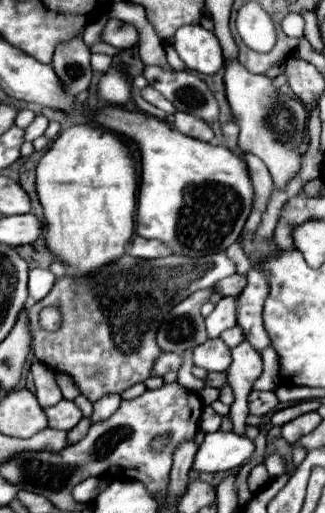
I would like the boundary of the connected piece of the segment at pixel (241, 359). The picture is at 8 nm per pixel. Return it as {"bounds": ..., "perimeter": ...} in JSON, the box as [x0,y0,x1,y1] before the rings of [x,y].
{"bounds":[227,341,263,435],"perimeter":[[[243,341],[231,353],[233,353],[233,363],[227,369],[227,377],[229,377],[229,385],[233,387],[233,393],[235,393],[235,403],[231,405],[229,417],[235,427],[233,431],[245,435],[245,419],[249,415],[247,395],[251,393],[255,379],[263,371],[263,361],[261,361],[261,355],[247,341]]]}

